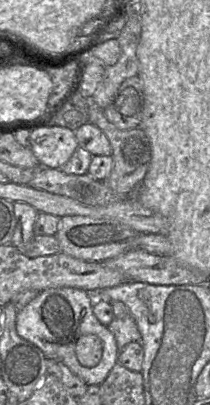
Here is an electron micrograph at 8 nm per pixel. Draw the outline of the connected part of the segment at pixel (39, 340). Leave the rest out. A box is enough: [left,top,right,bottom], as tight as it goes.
[16,287,118,385]

